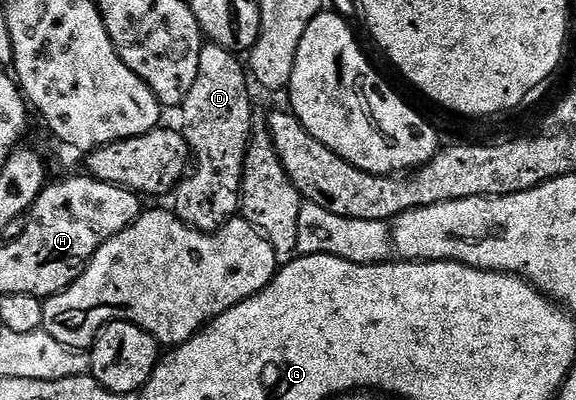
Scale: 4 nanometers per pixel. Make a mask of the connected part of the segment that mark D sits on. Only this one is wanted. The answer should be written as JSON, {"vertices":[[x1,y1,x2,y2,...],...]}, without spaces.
{"vertices":[[205,42,198,57,198,77,186,93,186,101,180,104,179,126,188,143,191,170,181,179,180,184,170,193,170,210,187,227,209,233,224,226,240,210,240,183,244,180,244,153,250,146,254,135,252,127,252,95,248,92,250,75,242,62,241,56,234,51,222,49,222,45]]}

